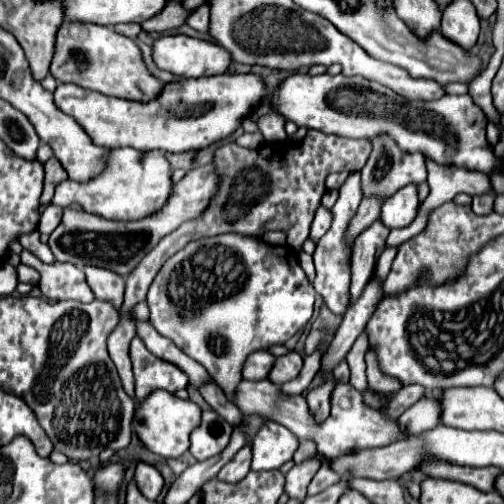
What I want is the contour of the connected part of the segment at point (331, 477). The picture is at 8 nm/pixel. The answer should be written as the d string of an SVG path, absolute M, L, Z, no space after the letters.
M324 457L324 461L322 461L322 465L320 465L318 473L314 475L314 479L312 479L312 481L310 481L310 485L308 485L307 495L316 495L316 493L324 491L326 487L334 485L334 483L336 483L336 479L340 477L338 473L334 473L334 471L328 467L328 463L330 463L330 459L326 459L326 457Z

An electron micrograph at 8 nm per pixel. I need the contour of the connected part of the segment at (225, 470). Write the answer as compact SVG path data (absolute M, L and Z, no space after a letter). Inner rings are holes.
M242 447L232 457L232 461L222 467L222 471L218 473L216 479L226 481L226 483L238 483L238 481L242 481L248 475L248 471L250 471L250 459L252 459L252 449L250 447Z

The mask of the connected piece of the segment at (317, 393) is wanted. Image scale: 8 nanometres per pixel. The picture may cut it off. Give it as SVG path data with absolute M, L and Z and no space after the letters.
M324 383L320 387L316 387L314 391L308 391L306 395L306 403L308 409L314 417L316 423L322 423L328 415L330 415L330 393L332 393L334 383Z

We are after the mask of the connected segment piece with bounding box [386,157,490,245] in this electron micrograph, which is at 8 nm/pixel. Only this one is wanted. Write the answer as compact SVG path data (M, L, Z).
M424 157L426 159L426 167L428 167L428 183L430 183L430 195L426 197L426 201L420 205L418 209L418 215L414 219L412 225L408 227L402 227L402 229L392 229L390 235L388 235L388 245L402 245L404 241L412 239L414 235L418 235L420 231L424 231L426 223L428 223L428 215L432 209L440 207L442 203L446 201L452 201L458 193L468 193L468 195L482 195L490 189L490 179L486 173L480 173L480 171L470 171L466 167L458 167L458 165L440 165L436 161L432 161L430 157Z

